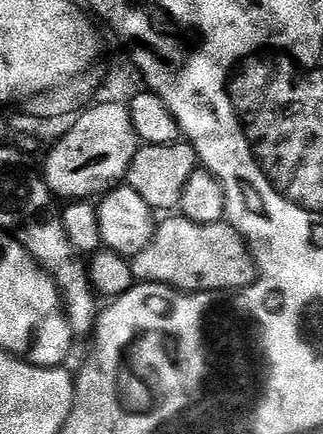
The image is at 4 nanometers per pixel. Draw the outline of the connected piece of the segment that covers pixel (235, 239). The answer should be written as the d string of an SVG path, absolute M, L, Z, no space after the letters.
M166 216L157 223L152 240L144 252L129 259L135 279L139 283L156 282L173 290L192 294L217 294L243 290L258 280L258 266L246 241L236 228L223 220L216 224L196 224L181 216Z

